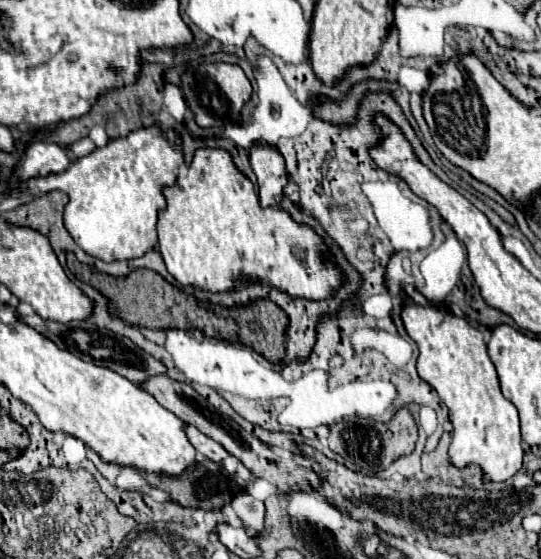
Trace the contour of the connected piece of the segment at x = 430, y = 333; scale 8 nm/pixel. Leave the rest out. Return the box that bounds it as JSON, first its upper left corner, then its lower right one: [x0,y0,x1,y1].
[403,302,525,482]

